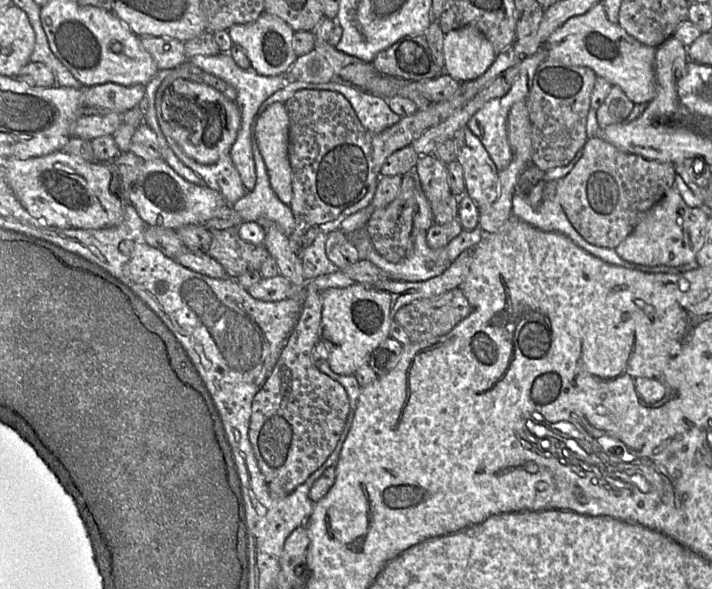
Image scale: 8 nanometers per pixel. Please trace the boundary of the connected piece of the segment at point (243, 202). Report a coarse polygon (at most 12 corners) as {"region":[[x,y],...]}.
{"region":[[254,135],[255,187],[232,205],[242,222],[266,219],[289,237],[293,213],[272,190]]}

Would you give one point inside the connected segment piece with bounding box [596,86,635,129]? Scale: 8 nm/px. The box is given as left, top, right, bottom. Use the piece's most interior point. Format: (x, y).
(615, 108)

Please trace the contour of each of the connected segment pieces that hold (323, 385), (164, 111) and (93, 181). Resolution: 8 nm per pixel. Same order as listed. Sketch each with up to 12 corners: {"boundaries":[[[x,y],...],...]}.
{"boundaries":[[[322,299],[303,307],[252,402],[250,442],[271,494],[335,449],[343,386],[313,363]],[[167,77],[155,93],[165,136],[200,164],[230,152],[235,101]],[[64,151],[5,162],[28,212],[62,229],[118,225],[109,162]]]}

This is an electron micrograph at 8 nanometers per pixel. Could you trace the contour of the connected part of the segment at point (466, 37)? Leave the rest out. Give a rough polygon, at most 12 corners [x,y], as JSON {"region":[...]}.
{"region":[[473,26],[445,33],[444,71],[482,76],[498,54]]}

